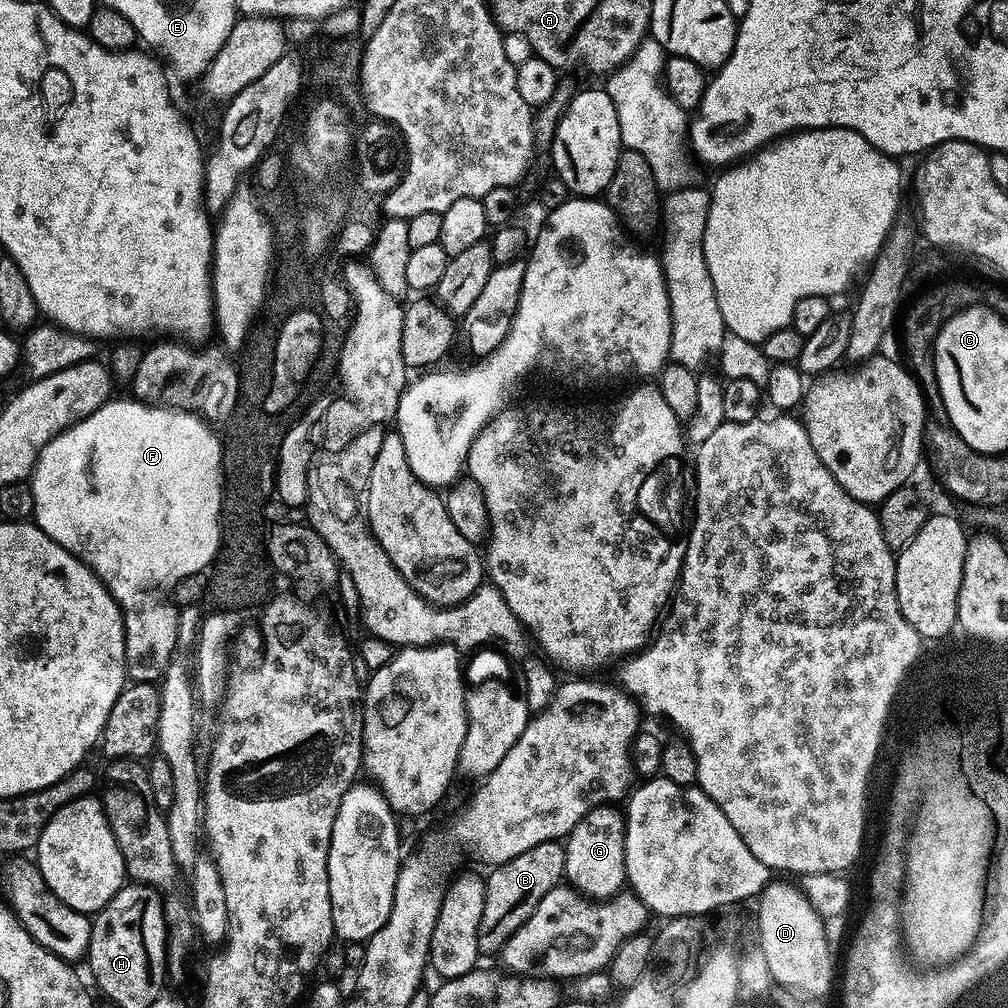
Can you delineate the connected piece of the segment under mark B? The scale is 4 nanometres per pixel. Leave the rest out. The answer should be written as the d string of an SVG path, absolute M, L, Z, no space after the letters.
M551 840L534 846L510 862L495 865L484 880L482 922L478 926L478 946L481 953L499 953L509 938L538 910L538 902L564 880L564 844Z

